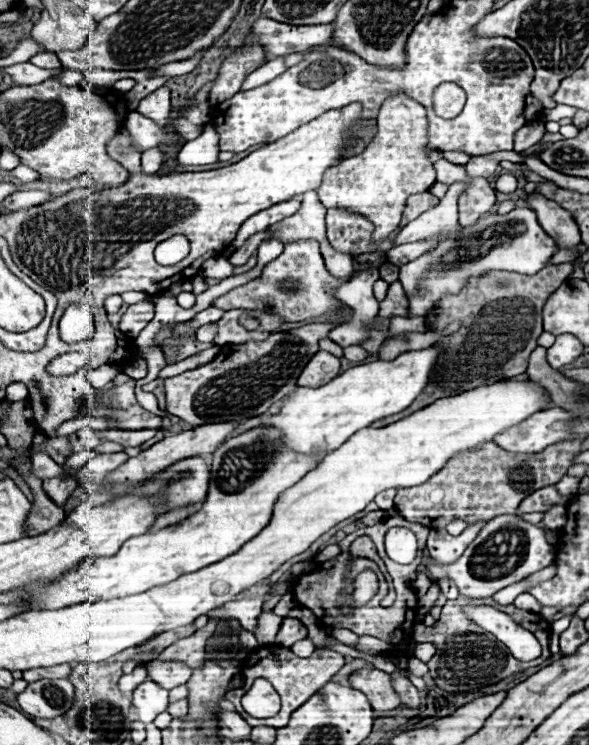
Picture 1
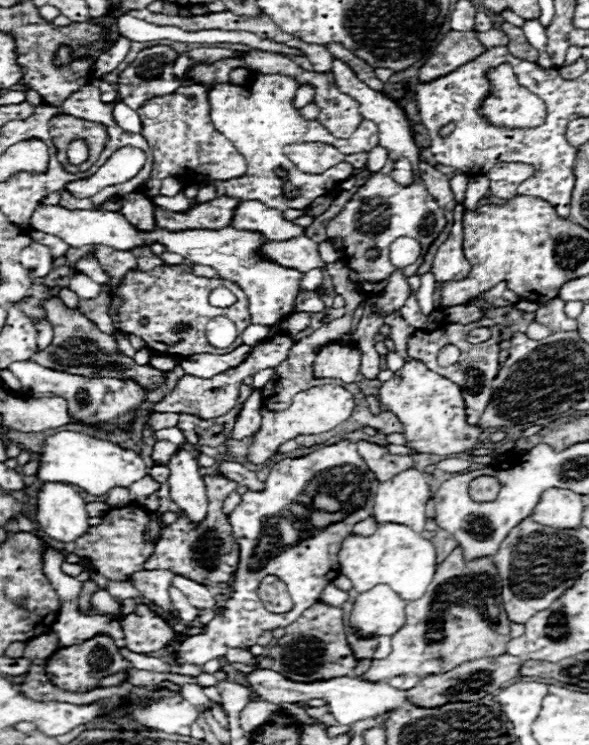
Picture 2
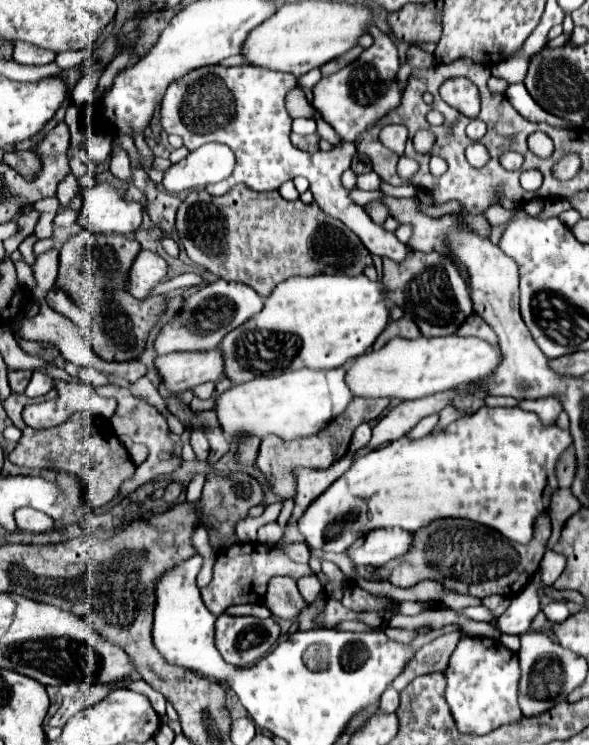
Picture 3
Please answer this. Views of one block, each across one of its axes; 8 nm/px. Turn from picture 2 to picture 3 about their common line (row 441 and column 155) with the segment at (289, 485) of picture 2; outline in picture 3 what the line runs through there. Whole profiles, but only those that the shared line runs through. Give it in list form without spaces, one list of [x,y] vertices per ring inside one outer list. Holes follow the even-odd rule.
[[[216,280],[202,290],[190,294],[184,300],[182,312],[162,328],[160,336],[154,342],[154,348],[158,354],[168,352],[194,352],[194,350],[206,350],[214,348],[222,342],[222,338],[232,332],[234,328],[242,326],[246,320],[256,316],[264,306],[264,298],[258,296],[250,286],[238,284],[238,282],[226,282]]]

